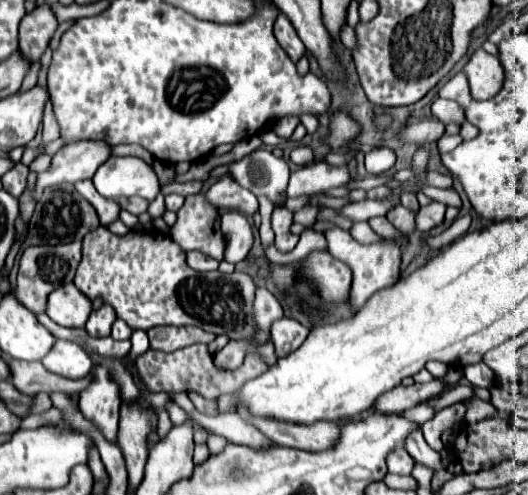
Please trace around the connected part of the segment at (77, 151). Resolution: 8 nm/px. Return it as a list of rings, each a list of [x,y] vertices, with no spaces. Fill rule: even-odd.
[[[85,140],[63,146],[49,166],[49,170],[41,172],[37,178],[37,196],[41,196],[43,188],[59,182],[79,182],[95,176],[95,170],[111,156],[111,146],[103,140]]]

